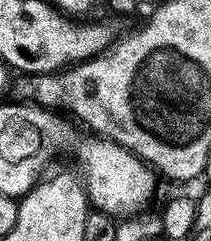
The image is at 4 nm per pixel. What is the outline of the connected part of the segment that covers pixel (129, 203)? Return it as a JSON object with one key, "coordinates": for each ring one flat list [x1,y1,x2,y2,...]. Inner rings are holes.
{"coordinates":[[86,137,90,138,86,138,82,142,82,170,80,169,80,174,84,179,89,205,93,209,104,211,105,214,137,215,139,213,137,210,144,209,154,198,154,189,157,188,159,182,155,171,120,144,109,142,107,138]]}

